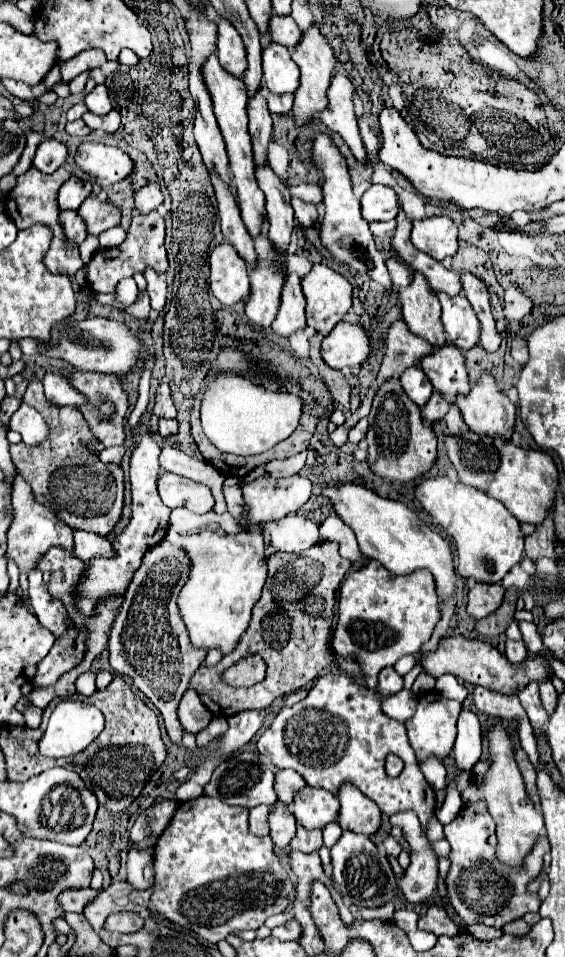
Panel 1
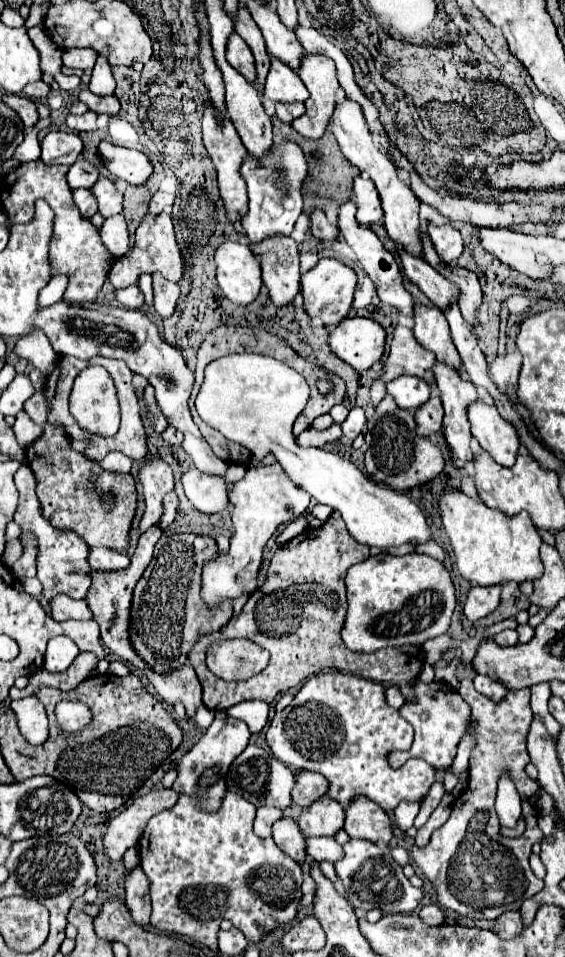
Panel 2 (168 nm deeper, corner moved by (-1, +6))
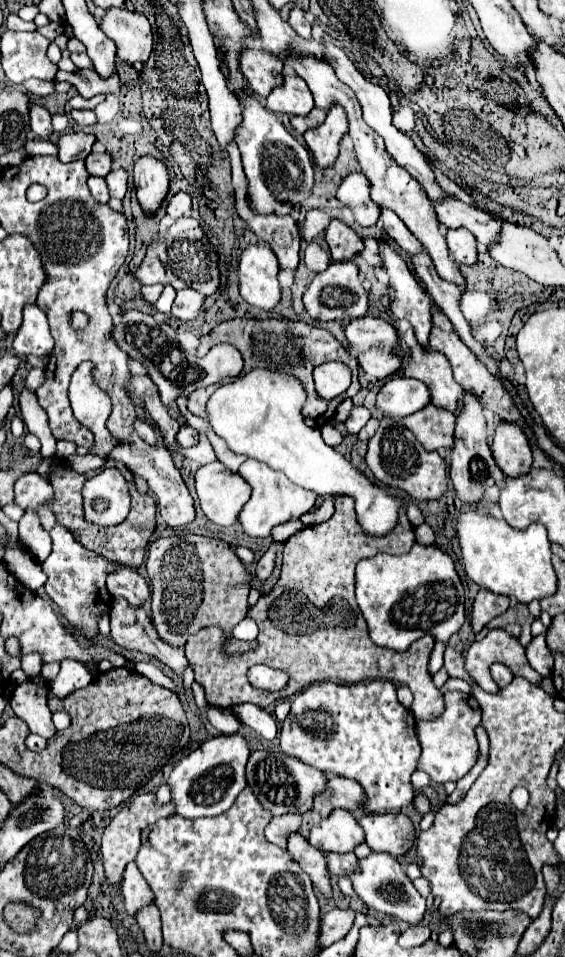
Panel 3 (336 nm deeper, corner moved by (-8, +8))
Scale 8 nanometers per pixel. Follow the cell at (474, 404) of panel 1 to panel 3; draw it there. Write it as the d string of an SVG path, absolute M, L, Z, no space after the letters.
M499 422L491 442L493 458L505 476L521 476L531 468L529 438L515 422Z

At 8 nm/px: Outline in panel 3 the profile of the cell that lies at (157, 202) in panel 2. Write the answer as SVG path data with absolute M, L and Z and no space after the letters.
M186 192L173 196L166 209L166 216L159 223L159 234L165 234L181 216L192 216L192 199Z

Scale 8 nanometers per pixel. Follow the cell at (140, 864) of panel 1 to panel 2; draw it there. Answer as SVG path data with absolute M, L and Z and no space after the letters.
M134 868L126 876L126 906L132 914L132 920L140 926L150 924L150 892L148 892L148 878L140 868Z

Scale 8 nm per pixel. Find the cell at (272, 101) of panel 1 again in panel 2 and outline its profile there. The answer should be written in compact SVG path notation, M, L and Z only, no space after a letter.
M276 104L276 116L282 120L282 122L292 122L294 118L302 116L306 110L304 104Z

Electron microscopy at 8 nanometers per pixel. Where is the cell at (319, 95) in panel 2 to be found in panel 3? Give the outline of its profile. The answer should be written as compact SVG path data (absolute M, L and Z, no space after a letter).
M335 104L333 108L327 110L327 118L321 126L311 128L303 134L317 166L327 168L335 162L339 154L339 142L345 132L347 132L345 110L339 104Z

